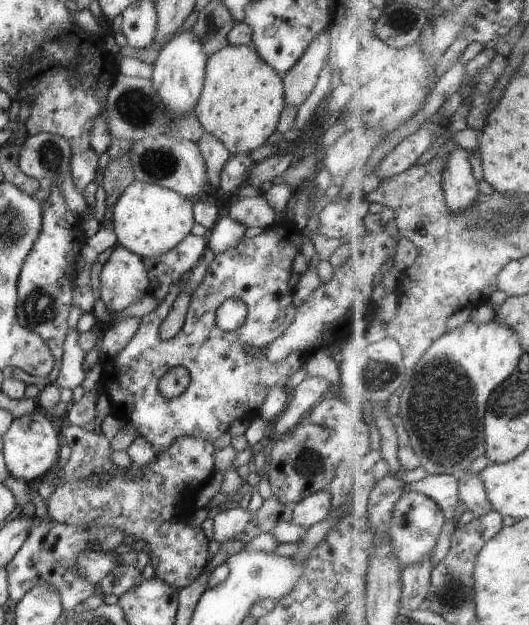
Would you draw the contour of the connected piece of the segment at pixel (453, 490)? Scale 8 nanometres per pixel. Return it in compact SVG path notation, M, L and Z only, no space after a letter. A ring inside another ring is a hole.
M429 474L420 481L408 484L406 488L416 493L421 493L438 502L448 521L454 520L456 506L461 501L459 494L459 480L453 475Z

